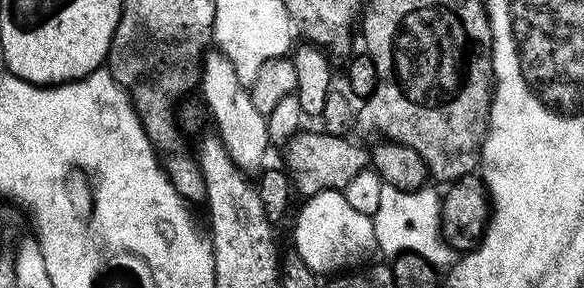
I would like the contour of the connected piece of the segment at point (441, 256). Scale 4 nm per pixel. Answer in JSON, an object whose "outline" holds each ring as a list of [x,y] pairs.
{"outline":[[[424,185],[415,191],[402,191],[396,187],[383,186],[381,201],[377,205],[375,220],[375,242],[378,250],[384,251],[388,257],[394,257],[402,251],[412,251],[425,261],[429,261],[436,269],[450,268],[453,262],[453,252],[449,244],[443,240],[439,228],[439,209],[441,195],[434,191],[431,185]]]}

